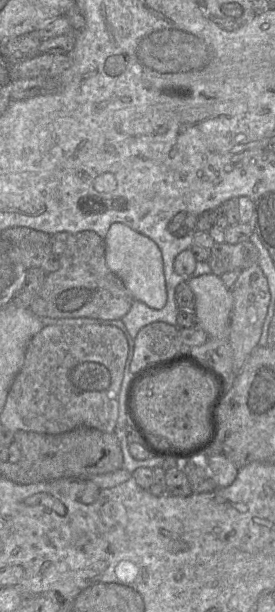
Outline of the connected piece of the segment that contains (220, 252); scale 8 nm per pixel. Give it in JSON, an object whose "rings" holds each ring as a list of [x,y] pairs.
{"rings":[[[251,240],[230,244],[214,243],[207,260],[212,273],[221,276],[235,269],[246,269],[258,264],[259,251]]]}

